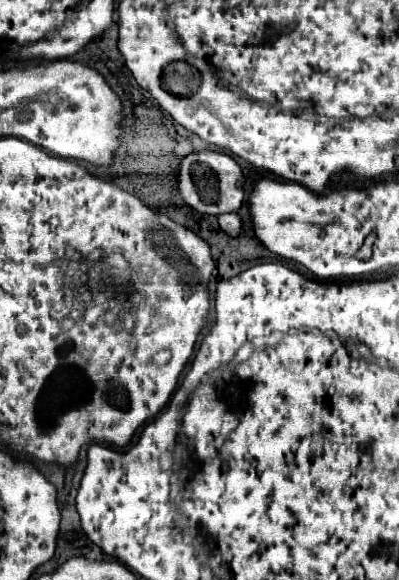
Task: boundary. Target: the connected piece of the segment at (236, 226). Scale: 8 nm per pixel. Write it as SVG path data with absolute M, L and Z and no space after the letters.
M224 213L218 217L218 225L220 229L230 235L230 237L238 237L242 233L242 221L236 213Z

